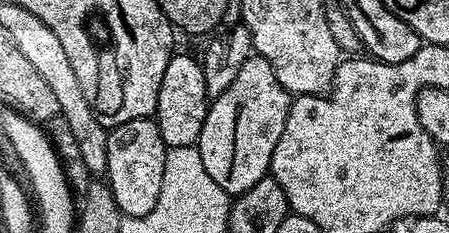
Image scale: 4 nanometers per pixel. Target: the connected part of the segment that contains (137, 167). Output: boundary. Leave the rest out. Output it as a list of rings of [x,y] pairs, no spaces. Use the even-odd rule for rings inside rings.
[[[156,119],[123,122],[118,128],[108,129],[107,183],[122,217],[146,216],[159,202],[159,189],[163,186],[163,166],[167,151],[163,134],[159,134]]]

